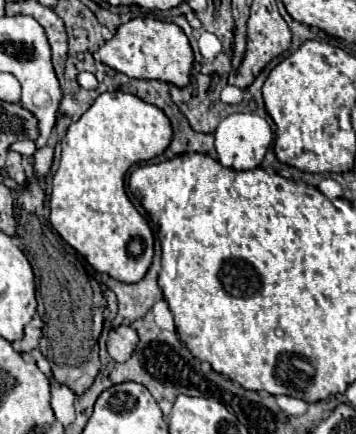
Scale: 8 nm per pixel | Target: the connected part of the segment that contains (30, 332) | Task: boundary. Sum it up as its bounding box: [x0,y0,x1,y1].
[20,314,42,352]

